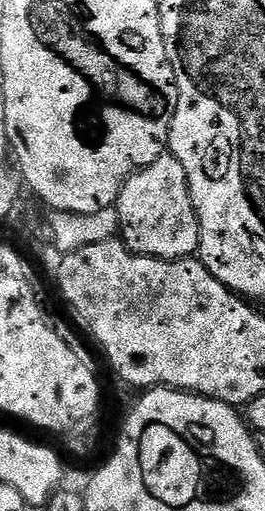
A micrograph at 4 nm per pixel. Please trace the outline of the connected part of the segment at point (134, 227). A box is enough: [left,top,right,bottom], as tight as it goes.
[114,154,199,260]

